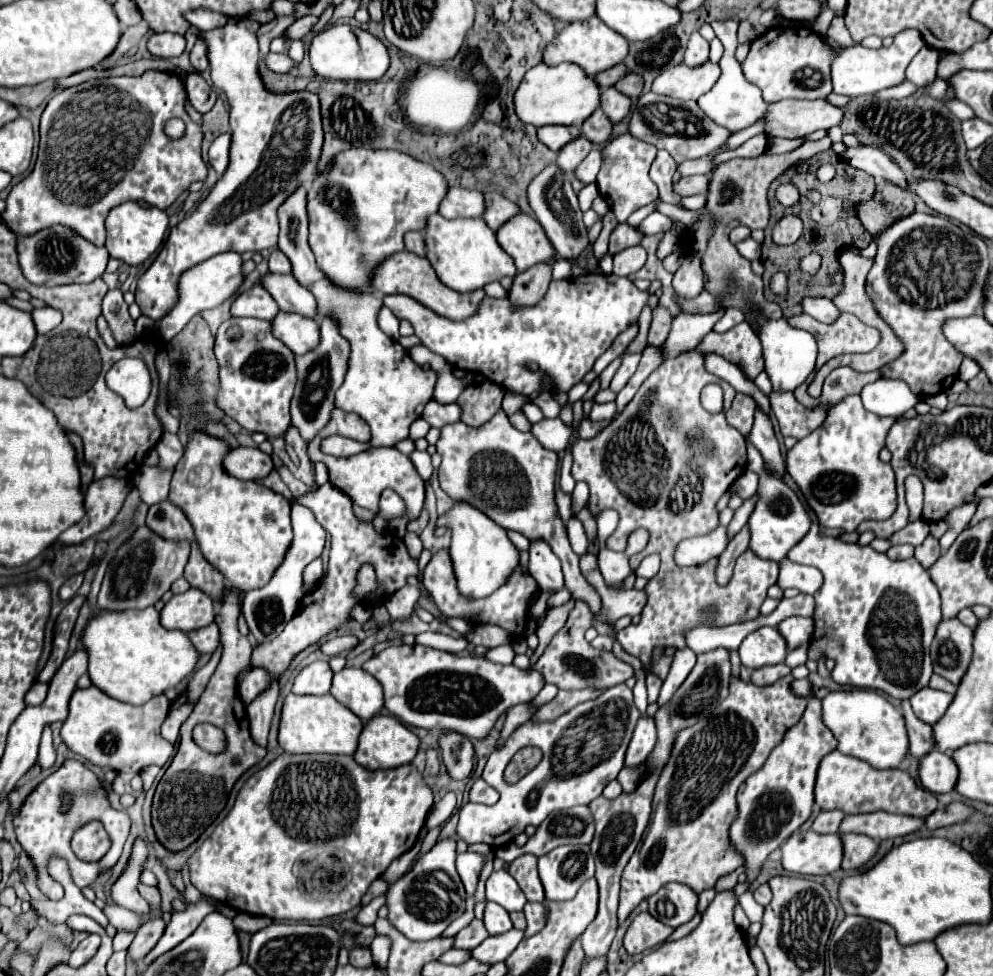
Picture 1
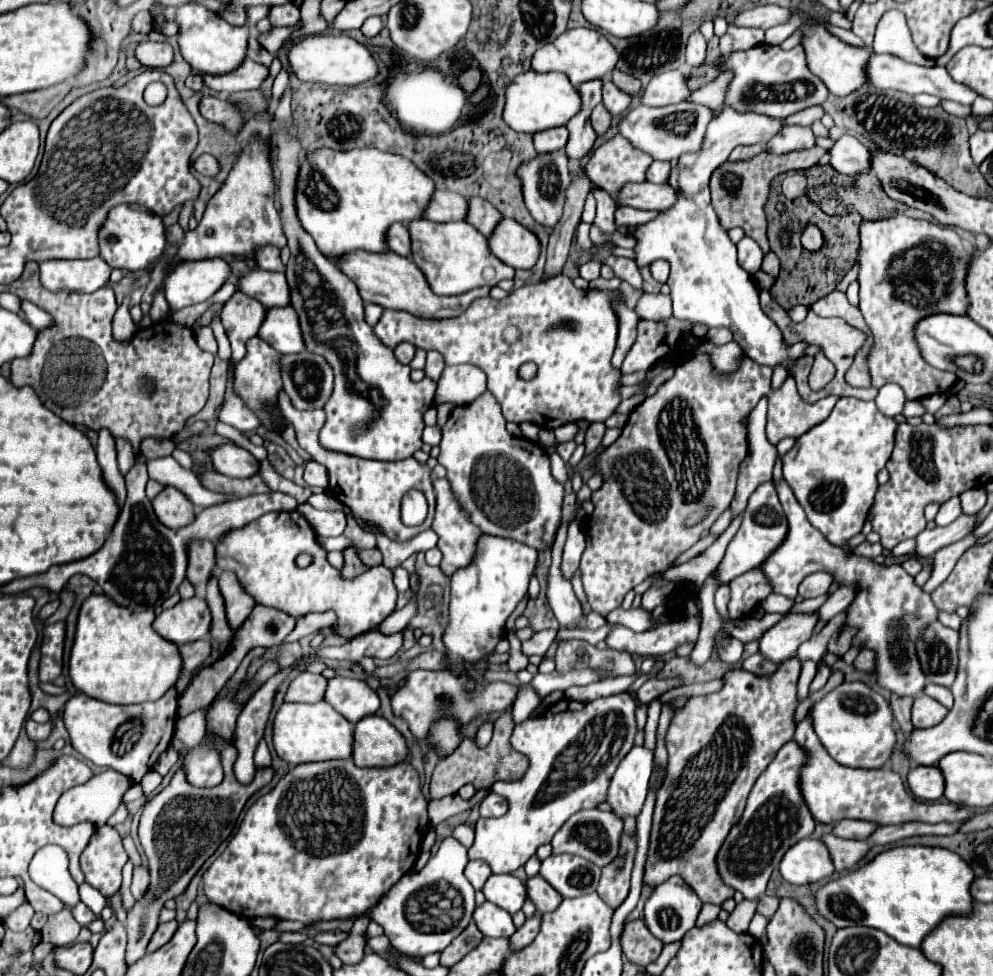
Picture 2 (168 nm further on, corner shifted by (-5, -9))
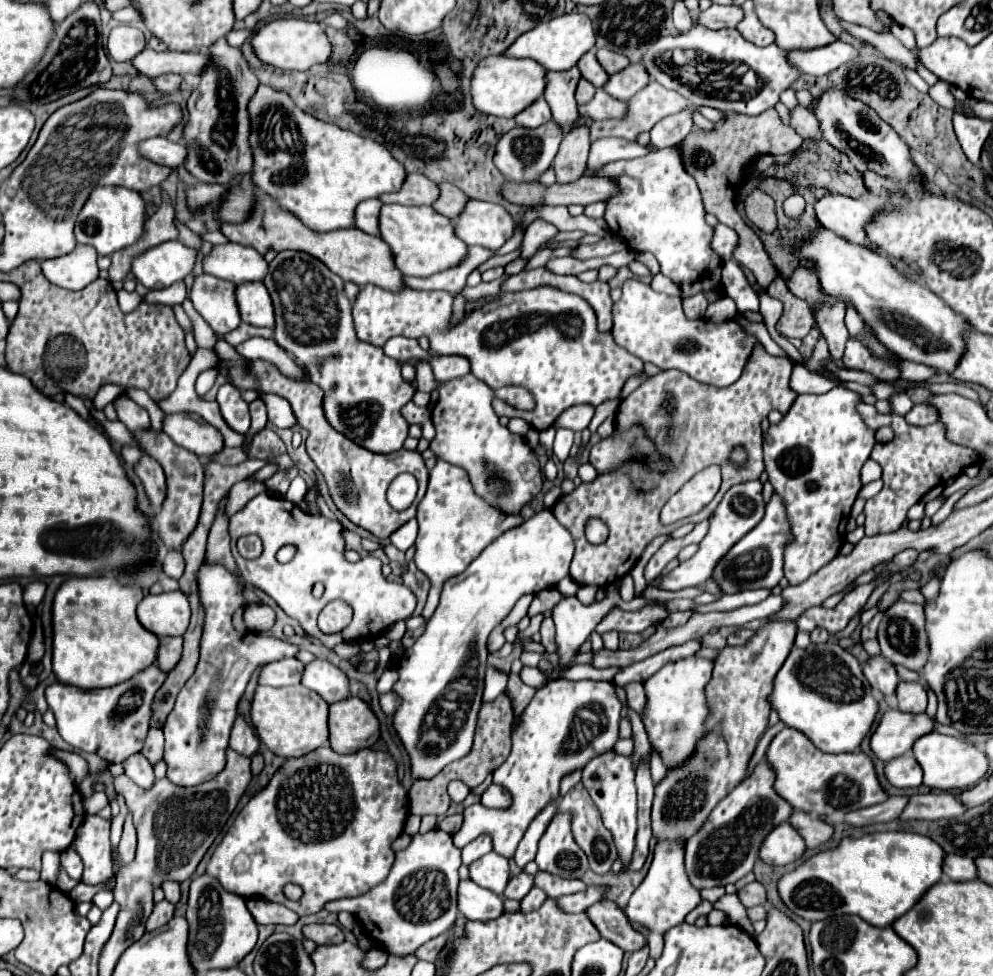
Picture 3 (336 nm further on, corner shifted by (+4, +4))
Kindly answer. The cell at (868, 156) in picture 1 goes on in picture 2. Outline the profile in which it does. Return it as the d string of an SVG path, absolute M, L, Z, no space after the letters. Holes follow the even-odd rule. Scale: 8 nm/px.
M839 136L829 148L829 164L847 176L869 172L869 150L853 136Z

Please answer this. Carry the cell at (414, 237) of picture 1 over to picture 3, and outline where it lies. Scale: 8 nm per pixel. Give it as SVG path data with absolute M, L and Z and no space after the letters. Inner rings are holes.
M368 199L362 201L356 207L356 227L362 229L368 235L378 235L380 237L380 209L382 209L382 201L380 199Z

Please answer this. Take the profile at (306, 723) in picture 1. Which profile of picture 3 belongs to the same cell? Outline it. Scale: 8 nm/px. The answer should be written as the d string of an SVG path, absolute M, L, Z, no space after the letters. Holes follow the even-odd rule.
M258 685L250 717L260 741L278 757L302 757L318 747L328 747L328 703L304 685Z

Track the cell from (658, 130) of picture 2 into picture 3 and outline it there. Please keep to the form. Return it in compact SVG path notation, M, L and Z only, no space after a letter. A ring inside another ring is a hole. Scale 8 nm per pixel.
M596 91L596 97L580 105L580 115L586 115L590 119L624 119L628 113L628 107L624 101L616 101L614 97L608 97L604 91Z

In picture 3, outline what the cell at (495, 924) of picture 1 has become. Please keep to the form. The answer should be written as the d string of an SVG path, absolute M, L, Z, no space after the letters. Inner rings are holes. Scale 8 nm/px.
M460 881L458 909L470 921L490 921L504 913L502 897L472 881Z

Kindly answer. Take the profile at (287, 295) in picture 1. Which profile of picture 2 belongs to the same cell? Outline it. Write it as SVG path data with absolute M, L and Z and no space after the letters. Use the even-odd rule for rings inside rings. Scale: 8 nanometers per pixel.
M253 268L239 280L239 290L259 300L263 306L289 306L289 286L283 272Z

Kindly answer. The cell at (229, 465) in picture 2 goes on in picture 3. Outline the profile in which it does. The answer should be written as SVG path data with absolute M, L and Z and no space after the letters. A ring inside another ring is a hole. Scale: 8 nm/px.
M172 413L164 417L164 433L180 447L196 455L214 457L224 449L222 433L196 413Z

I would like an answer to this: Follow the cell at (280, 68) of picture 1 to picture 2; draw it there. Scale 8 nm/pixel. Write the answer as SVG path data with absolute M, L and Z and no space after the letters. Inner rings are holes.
M245 58L235 70L227 72L227 74L201 74L203 84L209 90L215 90L217 94L233 94L233 92L241 92L241 90L257 90L261 86L261 82L267 78L269 68Z

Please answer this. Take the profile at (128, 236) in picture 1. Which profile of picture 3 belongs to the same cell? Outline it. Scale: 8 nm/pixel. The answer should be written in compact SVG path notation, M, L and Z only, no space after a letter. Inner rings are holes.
M100 187L94 189L88 197L84 209L76 221L76 241L84 245L92 245L98 255L112 255L124 247L134 245L144 235L146 223L146 203L140 193L128 191L124 187Z

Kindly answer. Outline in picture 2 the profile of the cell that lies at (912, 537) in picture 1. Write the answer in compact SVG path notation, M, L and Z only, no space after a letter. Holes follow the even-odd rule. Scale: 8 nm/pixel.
M961 514L955 522L951 522L945 528L933 528L933 530L923 530L917 536L917 554L927 558L933 552L937 552L943 546L949 546L961 538L965 538L967 534L973 532L973 528L977 526L977 516L967 516Z

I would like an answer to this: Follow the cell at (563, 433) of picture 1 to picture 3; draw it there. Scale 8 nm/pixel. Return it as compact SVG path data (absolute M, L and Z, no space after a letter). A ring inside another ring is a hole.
M576 405L572 409L566 409L554 423L554 427L564 427L564 429L572 429L572 431L582 431L588 427L590 419L594 417L594 407L592 405Z

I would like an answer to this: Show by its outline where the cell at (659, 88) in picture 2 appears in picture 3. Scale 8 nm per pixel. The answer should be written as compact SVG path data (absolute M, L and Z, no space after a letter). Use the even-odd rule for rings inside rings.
M636 63L636 65L628 65L626 69L610 75L610 81L606 83L604 91L620 101L628 101L640 89L644 89L644 85L648 85L648 81L650 81L648 71L644 69L644 65Z

